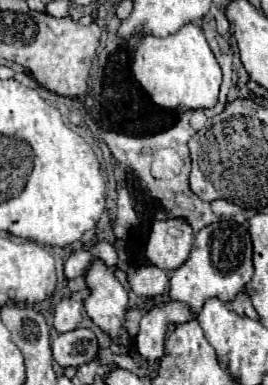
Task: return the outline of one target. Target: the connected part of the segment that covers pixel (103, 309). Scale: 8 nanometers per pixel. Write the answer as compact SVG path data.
M98 258L86 272L86 284L90 286L90 296L84 300L84 308L92 322L104 330L114 344L130 346L130 336L124 326L128 294L122 284Z

